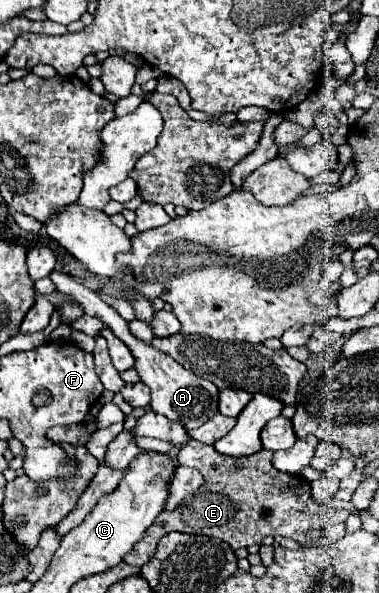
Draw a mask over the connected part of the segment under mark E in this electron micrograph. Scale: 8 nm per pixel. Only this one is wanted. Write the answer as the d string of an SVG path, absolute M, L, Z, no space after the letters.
M190 441L177 455L179 466L192 467L202 473L204 485L196 495L184 497L172 511L162 511L158 521L146 529L146 537L126 555L126 563L144 565L156 551L158 539L172 531L190 535L208 535L230 543L232 549L260 545L264 537L288 537L300 545L310 545L304 539L308 529L324 529L328 525L346 523L352 511L332 511L310 497L310 483L298 475L280 473L272 467L272 451L262 449L252 457L226 457L200 441Z

